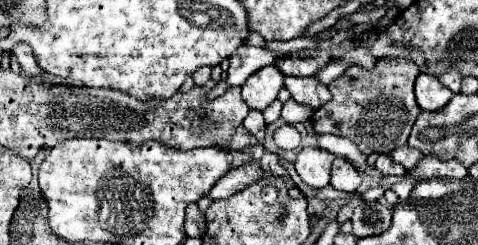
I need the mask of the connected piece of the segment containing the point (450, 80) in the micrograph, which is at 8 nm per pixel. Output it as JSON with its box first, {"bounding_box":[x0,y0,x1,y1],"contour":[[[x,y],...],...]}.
{"bounding_box":[438,68,462,92],"contour":[[[456,68],[444,70],[444,72],[438,76],[438,80],[440,80],[444,86],[450,86],[452,92],[460,92],[460,80],[462,80],[462,76],[460,76],[460,72],[458,72]]]}

